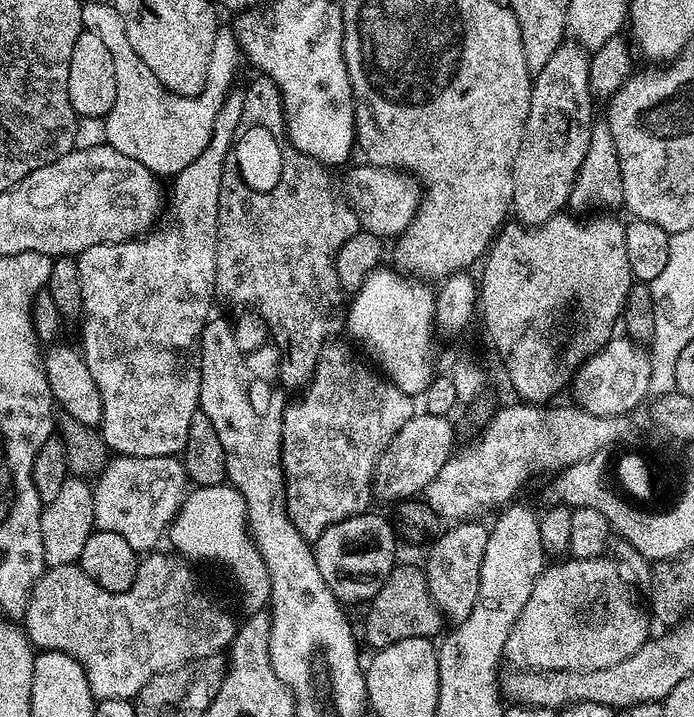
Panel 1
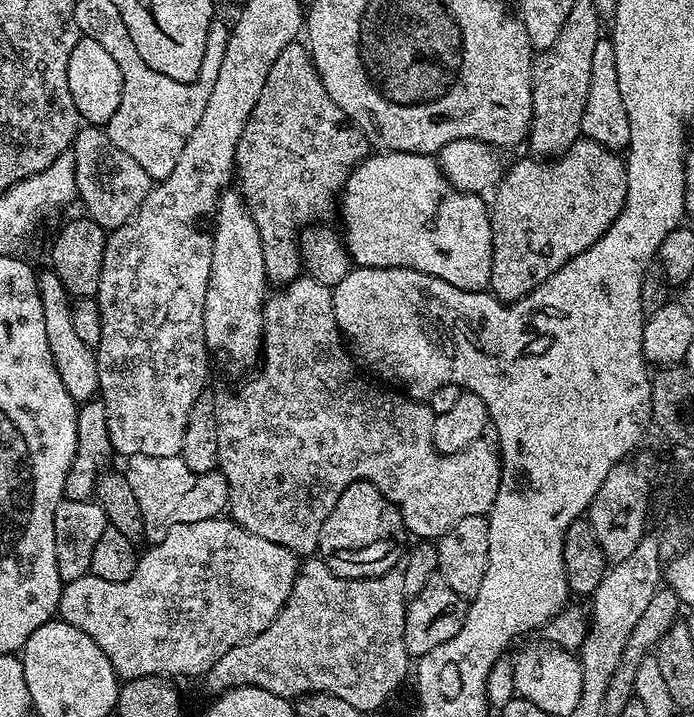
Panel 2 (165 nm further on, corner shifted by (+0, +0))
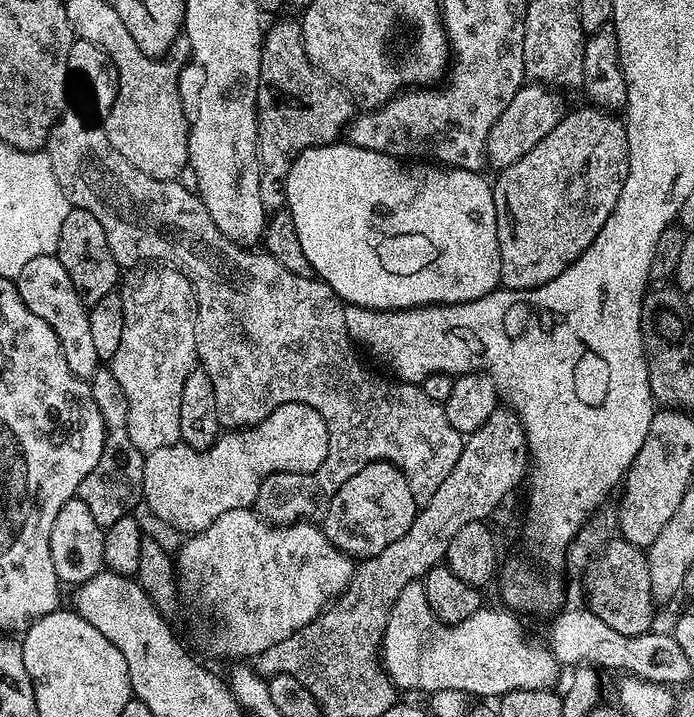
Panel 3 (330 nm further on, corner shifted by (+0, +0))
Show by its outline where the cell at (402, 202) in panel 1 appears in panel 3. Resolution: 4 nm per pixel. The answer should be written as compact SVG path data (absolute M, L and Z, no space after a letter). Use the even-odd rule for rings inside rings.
M535 82L525 83L518 94L514 94L510 106L502 110L502 118L498 118L490 130L484 147L487 163L493 164L496 170L503 170L518 162L522 154L530 154L530 150L534 150L534 146L538 146L538 142L542 142L542 138L546 138L546 134L550 134L550 130L554 130L554 126L564 119L566 107L560 96L563 95L557 89Z

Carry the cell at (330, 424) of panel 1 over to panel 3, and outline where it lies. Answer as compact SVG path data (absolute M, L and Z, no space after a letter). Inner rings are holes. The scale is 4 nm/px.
M72 110L64 111L60 116L60 121L50 130L46 151L50 158L50 166L54 166L54 178L58 178L58 186L62 186L69 205L72 208L90 210L90 214L94 214L94 218L98 218L98 222L102 222L102 230L106 230L106 242L110 242L110 250L116 261L120 263L121 269L135 269L139 265L136 264L139 260L163 262L182 273L192 283L192 289L196 295L196 358L199 367L203 368L206 374L210 374L210 382L214 382L218 418L225 429L251 428L252 425L265 420L270 412L278 410L278 406L282 406L286 402L302 402L306 406L314 406L314 410L318 410L318 414L322 414L328 431L326 462L322 462L322 466L318 466L318 470L313 472L275 472L266 477L260 483L258 498L254 505L255 511L260 513L263 520L267 520L269 524L278 525L319 521L330 506L334 494L342 486L342 482L346 482L351 476L358 474L358 470L362 470L362 466L373 464L375 460L385 460L398 470L402 470L402 474L410 482L410 490L414 494L417 505L425 504L434 494L434 490L438 490L438 486L442 486L446 474L450 474L450 470L454 470L454 462L458 462L458 454L462 454L465 437L458 430L454 430L454 426L450 426L450 418L446 418L444 405L426 398L421 385L397 383L392 378L386 381L380 376L375 376L370 369L364 368L363 362L356 357L357 349L348 337L346 330L346 314L344 313L346 305L339 296L334 294L334 290L330 290L328 284L319 278L299 276L286 270L286 266L282 266L282 262L274 259L269 252L249 250L247 247L235 244L230 238L226 238L226 234L222 234L222 230L218 230L218 226L214 226L214 218L210 218L210 210L206 210L199 195L189 185L188 189L186 185L180 184L179 179L159 180L150 178L150 174L142 174L142 170L130 166L130 162L126 162L126 158L122 158L122 154L118 154L118 150L114 150L114 146L110 146L110 138L106 138L103 127L96 125L95 128L94 125L87 124L78 113L72 112Z

